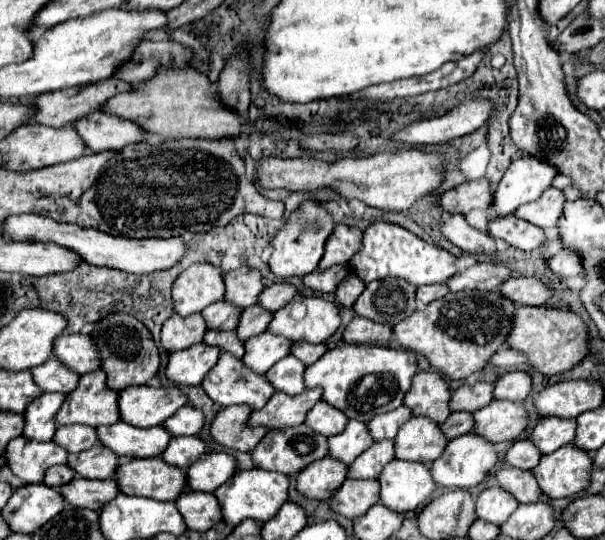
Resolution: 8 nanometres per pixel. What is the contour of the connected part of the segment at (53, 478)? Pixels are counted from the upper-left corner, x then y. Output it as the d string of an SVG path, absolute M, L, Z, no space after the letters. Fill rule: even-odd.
M52 466L48 472L46 472L46 478L44 478L44 484L46 486L52 486L52 488L60 488L64 484L68 484L72 478L76 476L76 472L72 472L70 466Z

